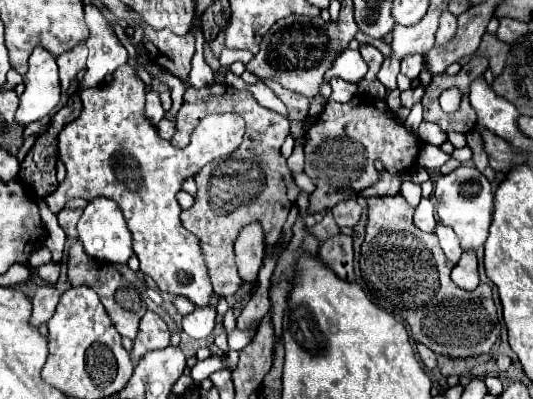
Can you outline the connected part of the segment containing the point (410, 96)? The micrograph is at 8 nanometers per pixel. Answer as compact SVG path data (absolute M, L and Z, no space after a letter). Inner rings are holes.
M415 85L415 87L411 87L411 89L407 89L407 91L401 91L400 99L403 101L403 107L413 107L413 103L417 103L417 101L421 101L421 97L423 97L423 93L425 93L425 85Z

